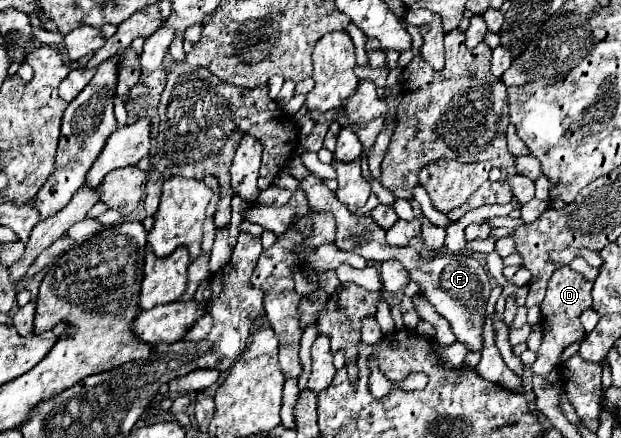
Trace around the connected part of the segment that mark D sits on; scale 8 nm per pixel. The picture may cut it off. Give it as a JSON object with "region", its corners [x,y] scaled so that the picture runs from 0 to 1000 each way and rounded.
{"region":[[[916,607],[900,612],[900,621],[894,621],[894,630],[887,635],[887,648],[881,658],[881,676],[871,694],[871,744],[874,744],[874,785],[865,799],[865,822],[858,826],[855,845],[858,854],[871,854],[881,858],[900,826],[900,813],[907,804],[907,795],[919,790],[923,781],[936,781],[942,772],[942,749],[932,735],[932,721],[955,703],[955,680],[952,680],[952,662],[955,662],[955,644],[942,639],[932,621],[919,616]]]}

